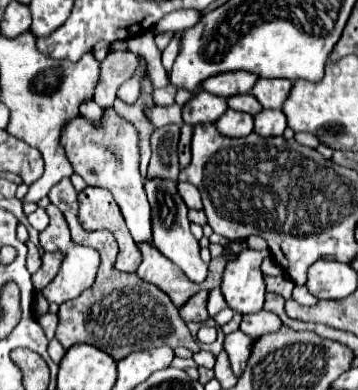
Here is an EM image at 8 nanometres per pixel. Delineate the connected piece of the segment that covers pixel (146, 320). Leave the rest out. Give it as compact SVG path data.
M61 179L51 191L49 199L63 217L67 219L67 225L71 229L71 239L79 245L91 245L101 253L101 265L97 271L97 279L91 285L91 291L83 291L83 295L63 303L59 307L59 327L55 333L55 339L69 349L75 343L89 343L97 349L103 349L105 353L111 353L115 361L123 359L125 355L133 351L145 351L151 347L167 345L171 349L187 347L193 353L199 351L197 341L191 337L185 321L179 315L179 309L173 305L173 301L155 285L141 281L135 273L121 273L115 269L115 257L117 257L117 241L111 233L87 233L79 221L77 221L77 191L71 185L69 179Z

